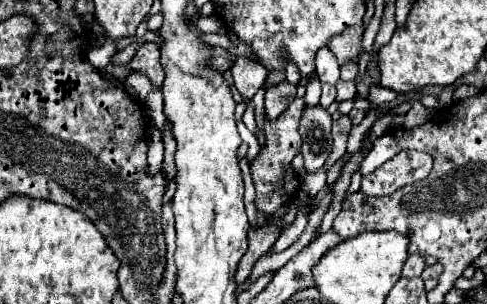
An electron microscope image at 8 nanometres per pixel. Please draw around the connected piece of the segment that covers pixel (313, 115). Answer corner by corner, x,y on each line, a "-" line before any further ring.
321,105
305,107
299,123
299,133
303,137
301,153
305,157
305,169
309,173
319,171
333,149
331,123
333,123
331,115

